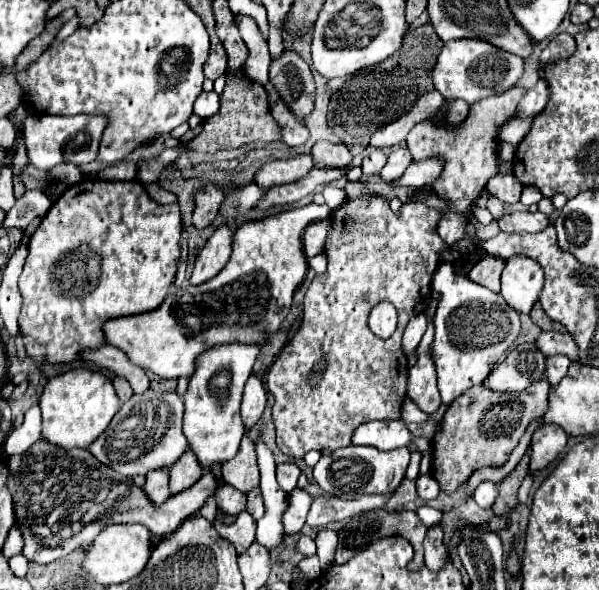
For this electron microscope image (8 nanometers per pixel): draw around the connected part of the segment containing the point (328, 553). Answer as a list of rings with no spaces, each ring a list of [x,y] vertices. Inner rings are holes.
[[[324,531],[318,533],[316,545],[318,545],[318,559],[322,563],[322,569],[328,569],[334,563],[334,551],[338,543],[338,533],[336,531]]]

